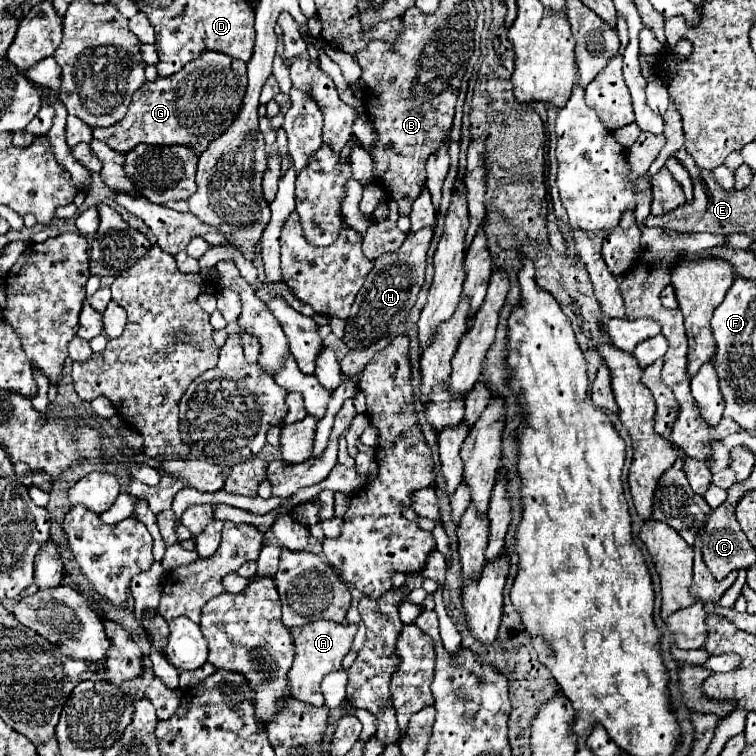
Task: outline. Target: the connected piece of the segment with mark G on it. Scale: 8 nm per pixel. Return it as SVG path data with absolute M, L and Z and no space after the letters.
M204 52L196 62L190 62L184 70L172 74L172 78L146 82L134 92L126 116L112 128L94 130L94 138L120 154L128 154L138 144L184 144L192 146L192 152L200 156L212 138L222 134L228 128L228 122L236 118L236 110L240 110L240 102L244 100L244 90L244 62L220 52Z

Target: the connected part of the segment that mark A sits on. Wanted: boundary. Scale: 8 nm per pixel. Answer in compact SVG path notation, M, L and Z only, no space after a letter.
M312 622L308 626L300 626L292 630L292 642L294 642L294 664L288 672L288 688L292 698L312 704L312 706L322 706L324 696L320 692L320 682L326 674L338 670L342 666L342 658L350 652L352 640L356 636L356 624L342 626L338 622Z

